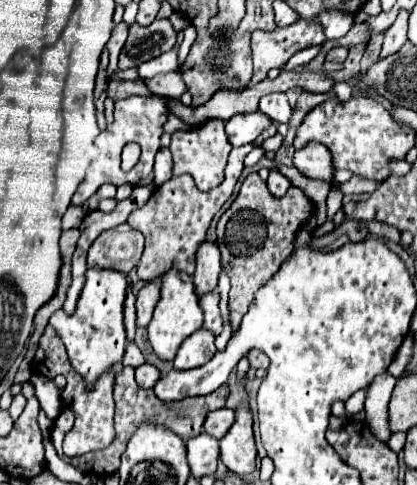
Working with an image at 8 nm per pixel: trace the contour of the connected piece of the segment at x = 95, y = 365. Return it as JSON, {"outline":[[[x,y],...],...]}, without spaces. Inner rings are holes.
{"outline":[[[88,269],[86,285],[74,314],[64,315],[64,311],[60,309],[50,317],[50,325],[58,331],[72,367],[86,379],[88,385],[92,385],[114,363],[120,363],[124,355],[126,331],[122,317],[124,317],[126,289],[128,289],[128,279],[124,273]]]}

